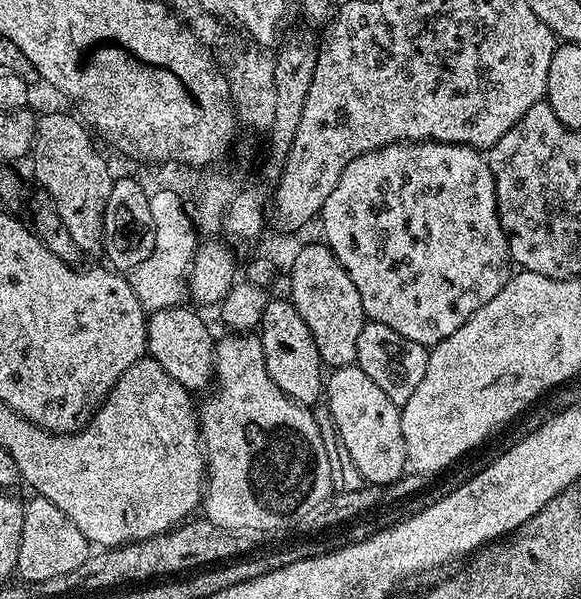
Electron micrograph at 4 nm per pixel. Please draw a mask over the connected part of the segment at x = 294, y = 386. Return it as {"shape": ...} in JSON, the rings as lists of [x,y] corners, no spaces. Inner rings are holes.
{"shape":[[[270,299],[263,309],[260,324],[260,336],[264,347],[264,363],[268,367],[268,375],[272,375],[272,383],[284,391],[293,401],[307,407],[313,406],[317,397],[324,393],[324,366],[316,351],[316,343],[312,339],[312,331],[308,331],[308,323],[300,319],[300,311],[296,311],[293,301]]]}

